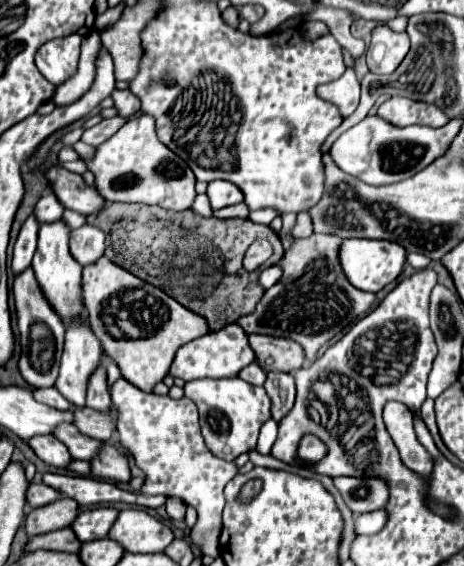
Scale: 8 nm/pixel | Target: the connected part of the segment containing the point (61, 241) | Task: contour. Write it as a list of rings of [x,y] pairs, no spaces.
[[[63,221],[39,227],[39,243],[31,267],[39,281],[41,291],[45,293],[45,299],[49,299],[51,309],[61,317],[65,325],[85,315],[83,293],[81,293],[81,265],[69,255],[69,227]]]

